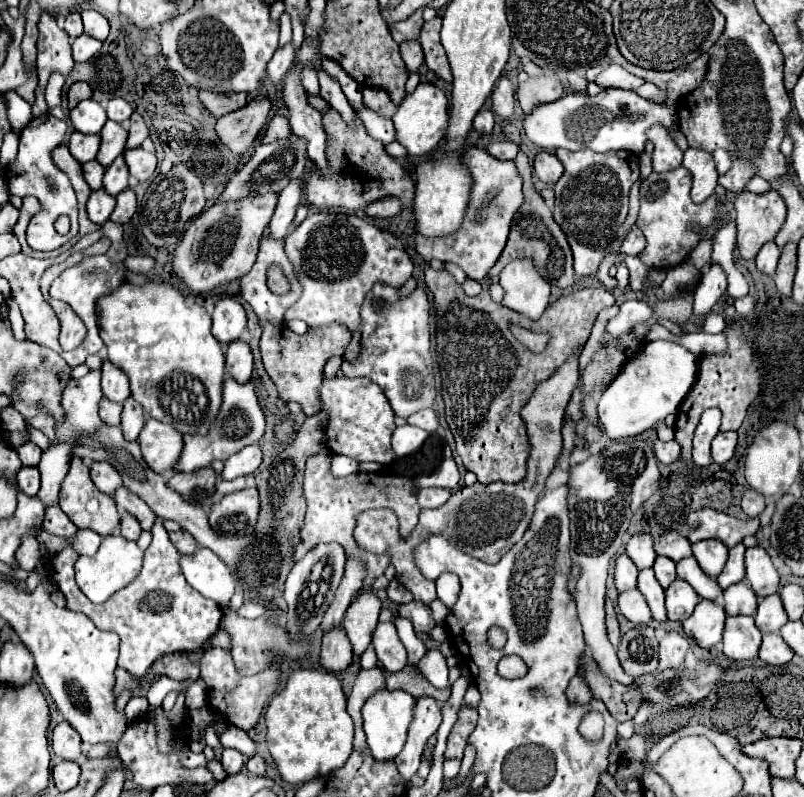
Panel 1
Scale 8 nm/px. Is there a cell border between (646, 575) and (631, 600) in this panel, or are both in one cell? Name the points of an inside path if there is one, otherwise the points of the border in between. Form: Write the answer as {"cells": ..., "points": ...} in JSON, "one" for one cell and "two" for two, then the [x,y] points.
{"cells":"two","points":[[637,588],[639,591],[641,591],[643,597],[645,597],[646,599],[647,605],[651,610],[653,621]]}

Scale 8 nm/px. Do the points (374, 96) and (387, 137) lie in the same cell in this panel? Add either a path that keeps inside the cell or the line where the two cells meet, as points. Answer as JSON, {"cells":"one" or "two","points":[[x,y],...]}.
{"cells":"two","points":[[364,101],[369,107],[374,108],[374,110],[377,110],[381,115],[391,118]]}

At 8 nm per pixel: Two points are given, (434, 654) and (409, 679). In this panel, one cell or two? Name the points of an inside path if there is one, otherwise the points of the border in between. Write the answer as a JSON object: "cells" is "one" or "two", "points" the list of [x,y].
{"cells":"two","points":[[417,666],[423,677],[426,677],[429,683],[432,683],[435,687],[444,689],[450,686]]}

